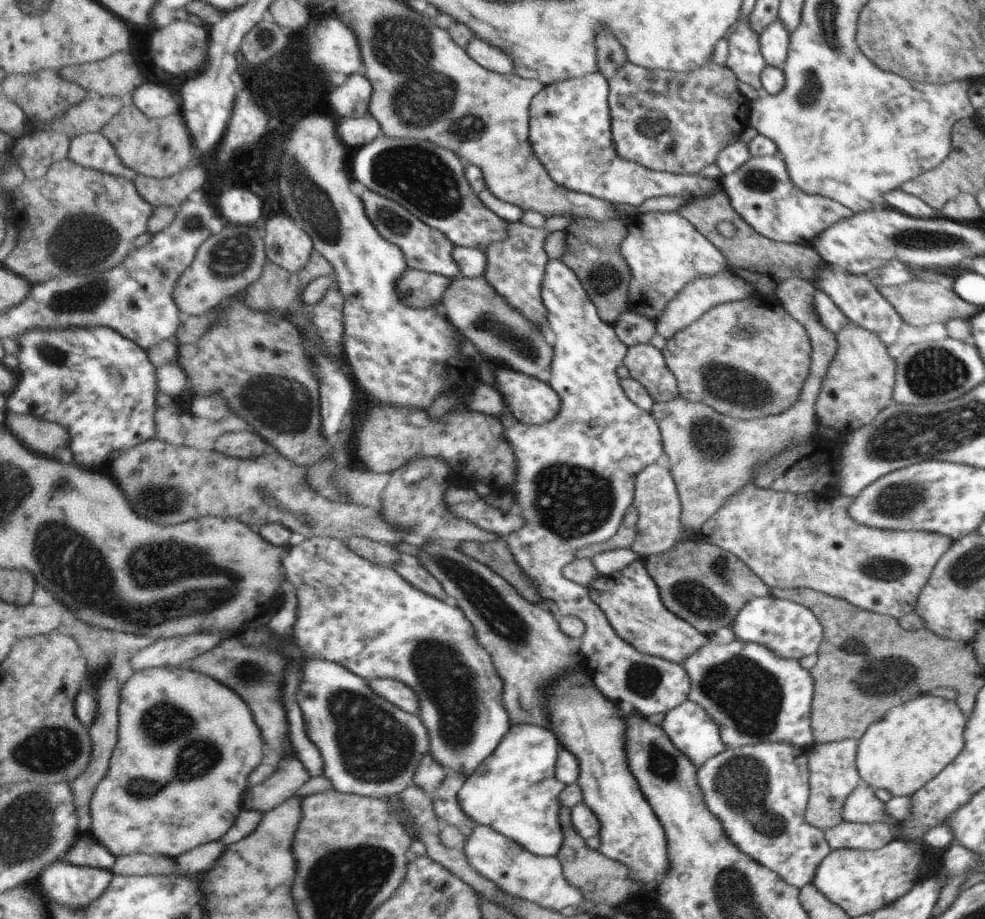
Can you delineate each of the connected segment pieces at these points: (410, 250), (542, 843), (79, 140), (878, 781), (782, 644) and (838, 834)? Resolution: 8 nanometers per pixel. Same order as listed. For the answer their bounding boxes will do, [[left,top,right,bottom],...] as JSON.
[[359,188,461,281],[459,724,564,857],[68,133,137,180],[855,695,967,797],[729,594,825,661],[826,822,895,850]]

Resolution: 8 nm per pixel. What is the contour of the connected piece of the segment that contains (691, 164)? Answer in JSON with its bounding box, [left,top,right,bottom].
[606,60,748,174]

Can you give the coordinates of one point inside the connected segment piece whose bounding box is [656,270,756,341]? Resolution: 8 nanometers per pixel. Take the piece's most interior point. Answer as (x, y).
(700, 295)

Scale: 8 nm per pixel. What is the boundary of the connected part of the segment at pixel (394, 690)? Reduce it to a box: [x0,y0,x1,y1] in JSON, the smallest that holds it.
[369,677,421,715]

